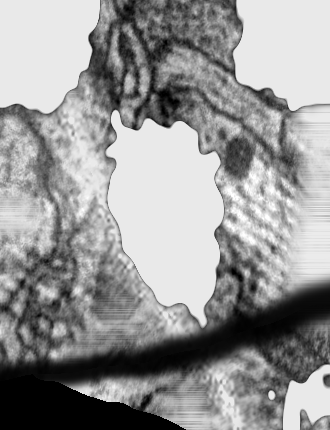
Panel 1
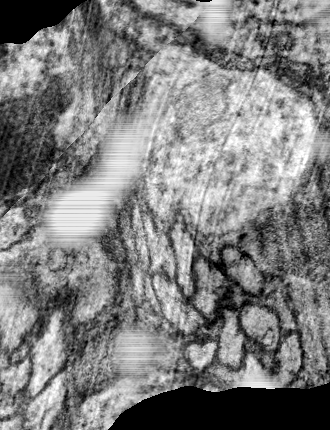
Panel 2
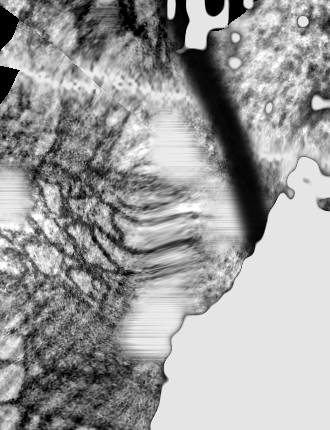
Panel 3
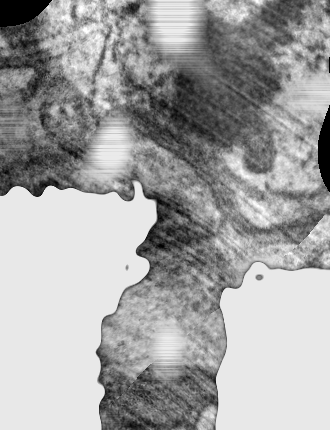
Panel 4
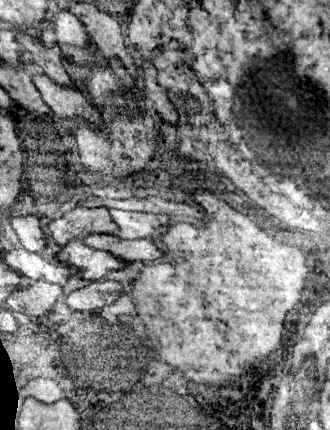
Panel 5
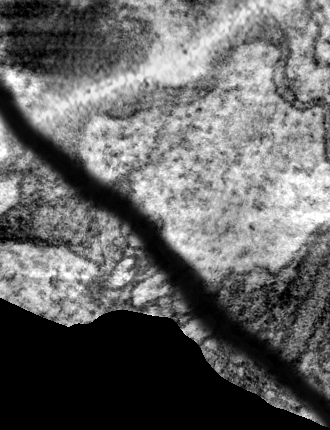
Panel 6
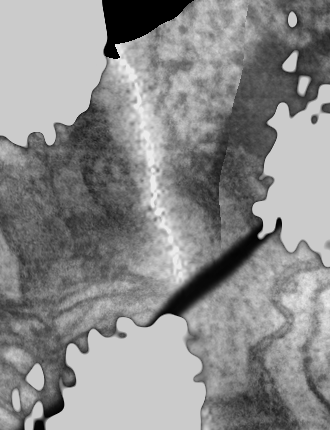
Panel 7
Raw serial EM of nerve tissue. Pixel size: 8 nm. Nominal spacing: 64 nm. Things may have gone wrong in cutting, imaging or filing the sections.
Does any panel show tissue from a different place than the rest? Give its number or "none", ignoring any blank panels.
1

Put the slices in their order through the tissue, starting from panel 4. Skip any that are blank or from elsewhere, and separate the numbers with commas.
4, 7, 6, 2, 5, 3

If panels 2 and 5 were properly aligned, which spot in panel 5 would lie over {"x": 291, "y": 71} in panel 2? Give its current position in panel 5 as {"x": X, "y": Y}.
{"x": 272, "y": 378}

